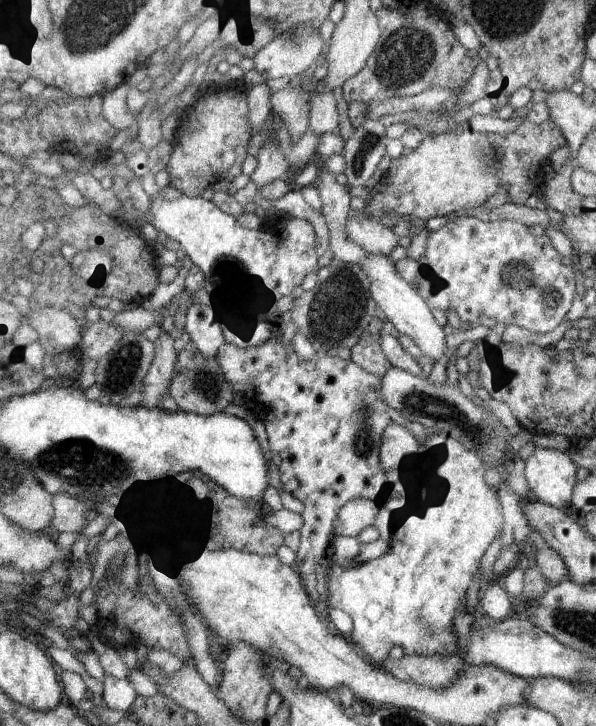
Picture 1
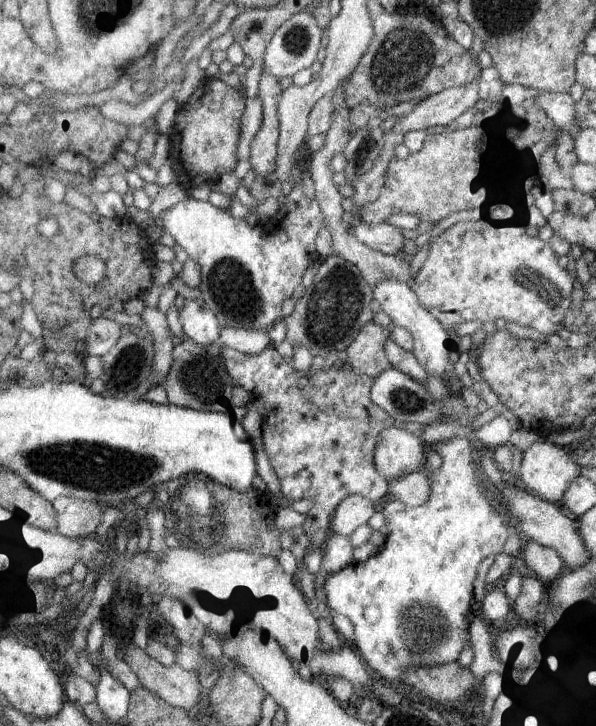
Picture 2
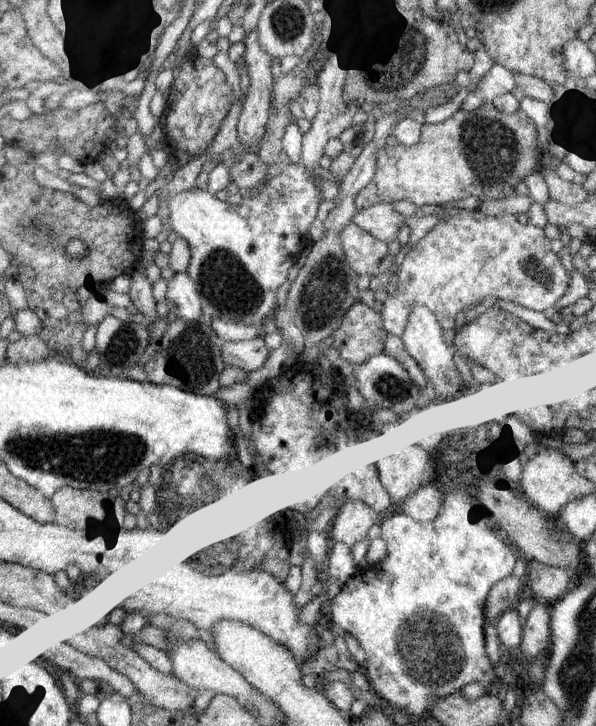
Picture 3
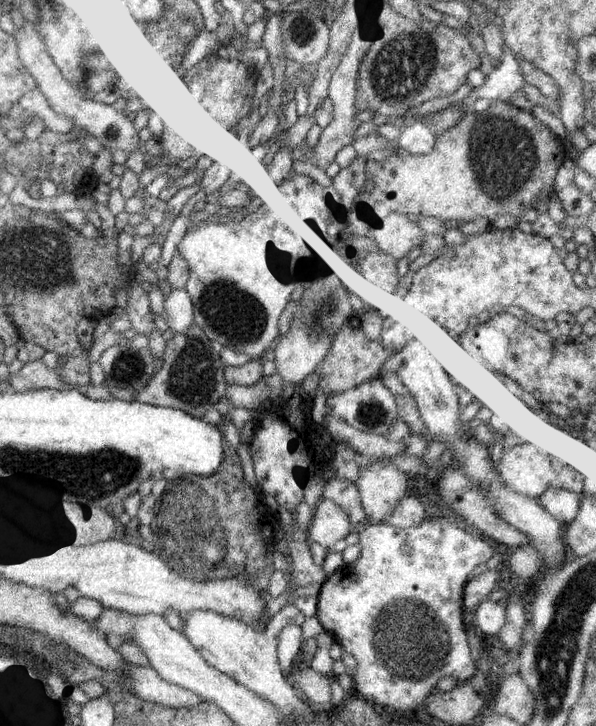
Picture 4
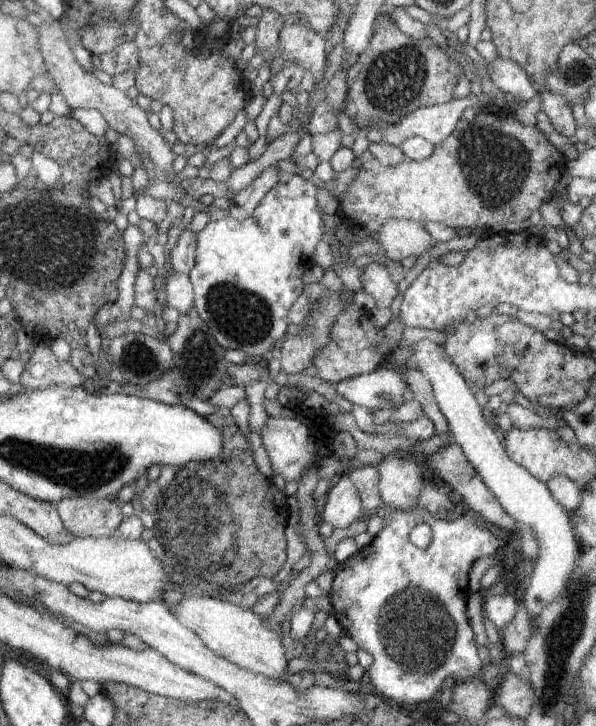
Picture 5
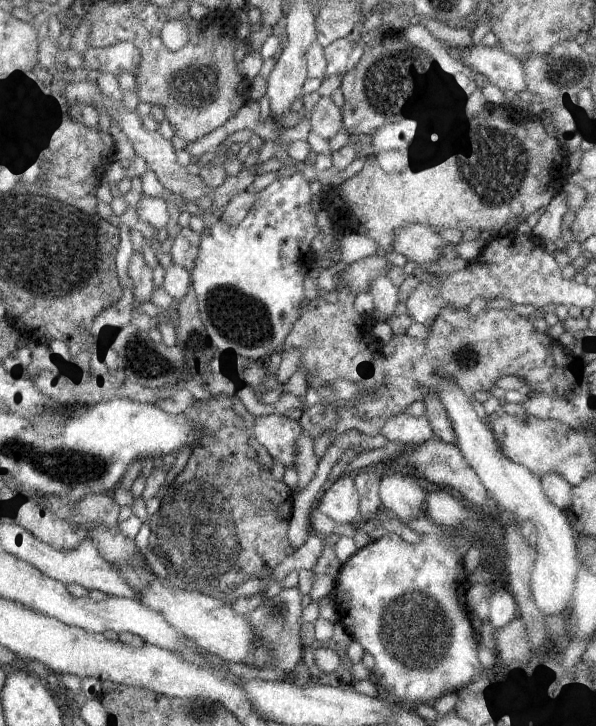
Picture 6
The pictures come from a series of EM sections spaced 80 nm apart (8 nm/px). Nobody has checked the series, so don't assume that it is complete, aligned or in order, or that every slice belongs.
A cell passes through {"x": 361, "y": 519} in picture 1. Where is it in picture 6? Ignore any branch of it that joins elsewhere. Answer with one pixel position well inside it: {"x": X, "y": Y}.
{"x": 340, "y": 503}

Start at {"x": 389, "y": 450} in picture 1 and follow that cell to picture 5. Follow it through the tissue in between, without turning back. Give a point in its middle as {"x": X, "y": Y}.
{"x": 402, "y": 485}

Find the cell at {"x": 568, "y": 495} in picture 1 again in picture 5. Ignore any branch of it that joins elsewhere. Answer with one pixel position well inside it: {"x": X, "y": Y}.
{"x": 545, "y": 453}

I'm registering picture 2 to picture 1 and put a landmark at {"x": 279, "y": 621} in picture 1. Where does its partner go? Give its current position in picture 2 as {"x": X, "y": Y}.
{"x": 279, "y": 621}

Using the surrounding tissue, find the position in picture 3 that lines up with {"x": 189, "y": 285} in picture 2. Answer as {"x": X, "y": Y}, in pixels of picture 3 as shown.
{"x": 181, "y": 269}

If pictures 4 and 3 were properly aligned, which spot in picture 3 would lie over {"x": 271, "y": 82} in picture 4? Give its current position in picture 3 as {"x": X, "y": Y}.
{"x": 252, "y": 72}

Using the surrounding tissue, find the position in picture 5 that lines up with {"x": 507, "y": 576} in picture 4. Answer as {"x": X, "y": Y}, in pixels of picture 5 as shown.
{"x": 515, "y": 568}

